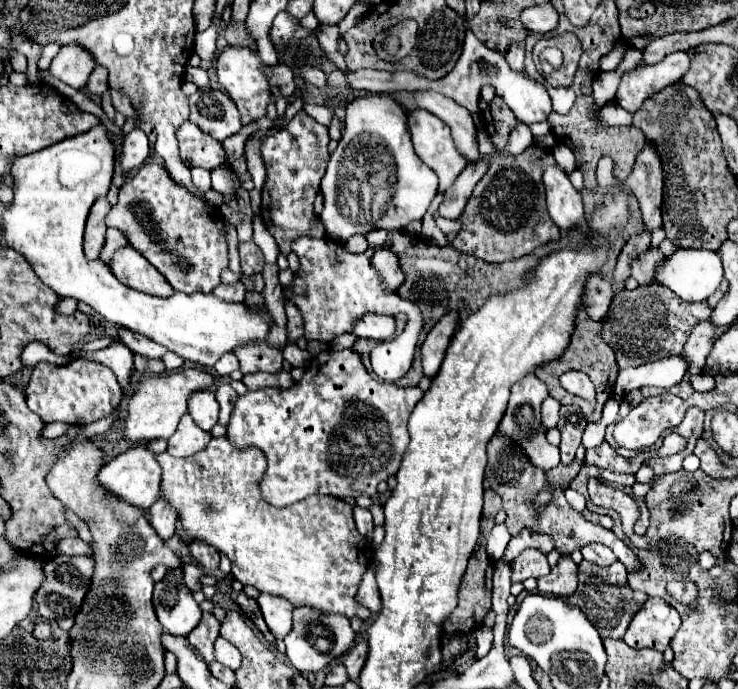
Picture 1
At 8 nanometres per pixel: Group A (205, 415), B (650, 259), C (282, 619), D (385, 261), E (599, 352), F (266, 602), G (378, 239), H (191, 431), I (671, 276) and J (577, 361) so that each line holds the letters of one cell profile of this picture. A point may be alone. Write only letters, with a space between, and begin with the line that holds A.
A
B
C F
D
E J
G
H
I

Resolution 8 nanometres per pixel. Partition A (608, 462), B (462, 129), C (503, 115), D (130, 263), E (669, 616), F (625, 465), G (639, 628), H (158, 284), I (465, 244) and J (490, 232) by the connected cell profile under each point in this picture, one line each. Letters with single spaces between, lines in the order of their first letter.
A F
B
C
D H
E G
I J

